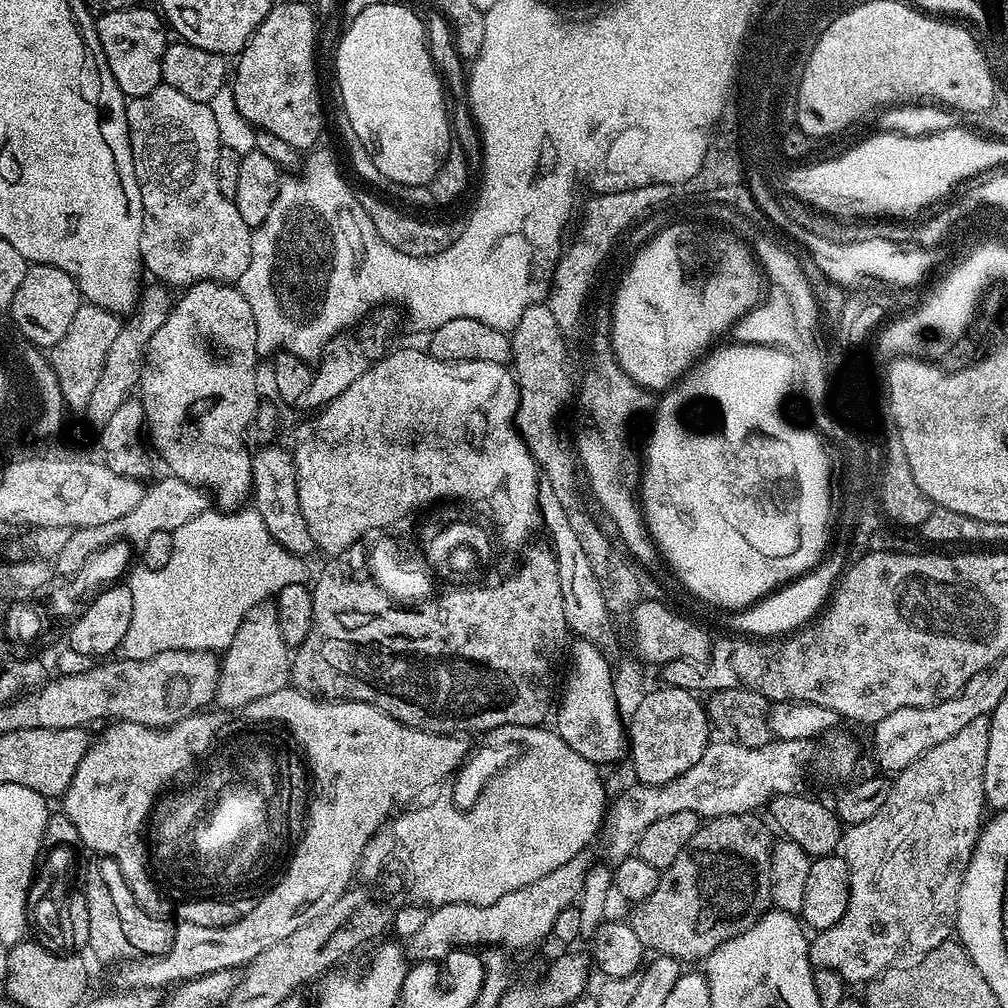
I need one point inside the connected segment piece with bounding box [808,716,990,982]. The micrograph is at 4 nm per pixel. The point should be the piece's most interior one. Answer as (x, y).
(906, 863)

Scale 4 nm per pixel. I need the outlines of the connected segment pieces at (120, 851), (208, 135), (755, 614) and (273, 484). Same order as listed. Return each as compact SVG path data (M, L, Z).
M118 720L107 725L108 729L100 737L93 739L88 745L88 753L78 762L78 770L70 782L62 797L62 811L70 822L78 829L78 838L83 847L97 852L97 857L112 857L117 860L122 868L125 878L132 887L140 890L147 885L144 874L140 845L140 825L151 803L152 792L156 787L156 773L154 774L154 762L152 760L152 744L154 738L141 729L139 724L129 720Z
M160 83L150 94L131 97L127 101L126 122L128 123L128 137L132 147L134 158L134 174L140 179L140 193L142 194L142 206L144 207L144 229L142 230L142 242L140 243L140 259L143 267L153 272L153 277L162 281L165 285L184 284L191 286L200 284L204 280L218 280L221 282L239 281L242 274L246 274L246 266L250 266L251 236L253 229L242 222L242 214L238 214L236 201L233 197L224 196L222 190L218 190L218 154L222 147L220 135L218 134L218 122L214 122L214 114L207 104L194 102L194 98L186 98L186 94L174 90L169 84Z
M834 552L821 560L812 571L797 576L795 580L777 588L763 600L758 600L755 604L737 611L735 616L736 624L741 628L739 631L756 638L776 638L781 634L791 634L805 627L827 605L846 567L845 553Z
M264 446L253 451L252 457L252 500L255 511L260 513L266 528L276 542L288 552L299 556L313 552L314 545L310 538L309 528L296 504L296 464L289 449L278 446Z

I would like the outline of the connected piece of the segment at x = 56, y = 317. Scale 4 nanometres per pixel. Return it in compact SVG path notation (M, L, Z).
M32 264L12 299L12 324L29 342L41 350L49 350L70 330L70 322L78 314L81 303L80 288L66 270L58 270L53 264Z

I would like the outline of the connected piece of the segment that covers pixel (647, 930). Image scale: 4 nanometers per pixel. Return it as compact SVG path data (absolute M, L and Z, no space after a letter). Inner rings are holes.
M743 812L714 816L701 823L694 838L690 838L686 850L682 850L682 854L674 858L669 868L661 871L654 894L650 894L650 898L631 909L632 929L634 934L638 934L638 939L642 941L645 949L661 956L673 956L681 962L703 962L710 954L714 954L714 950L718 950L718 946L750 930L750 926L754 926L754 922L761 920L764 913L773 907L770 866L774 836L769 825L764 825L758 817L759 815Z

